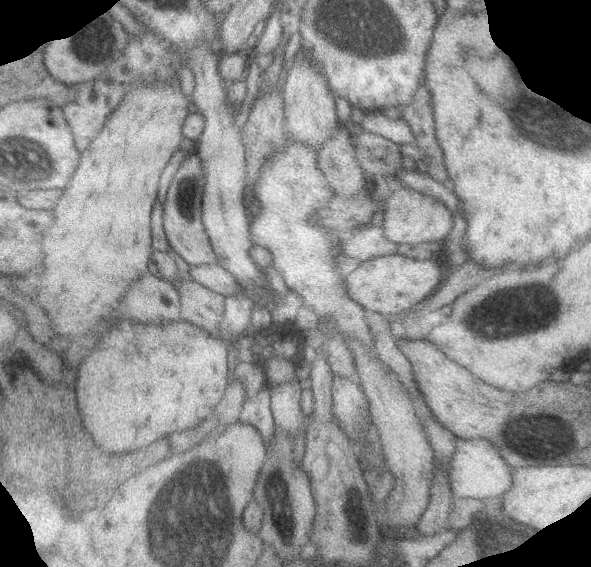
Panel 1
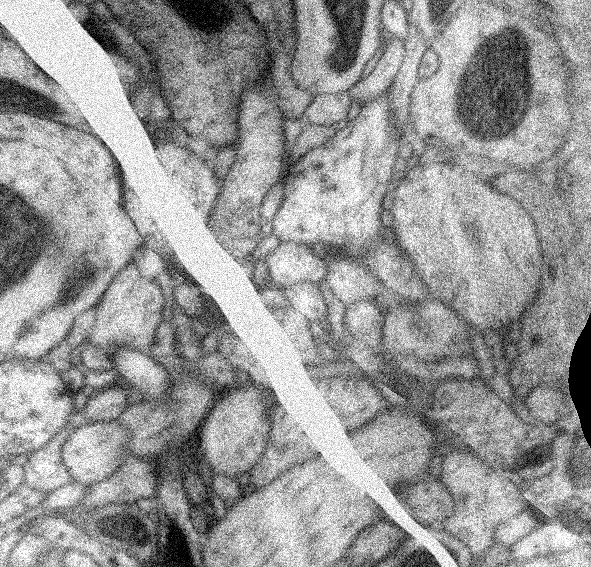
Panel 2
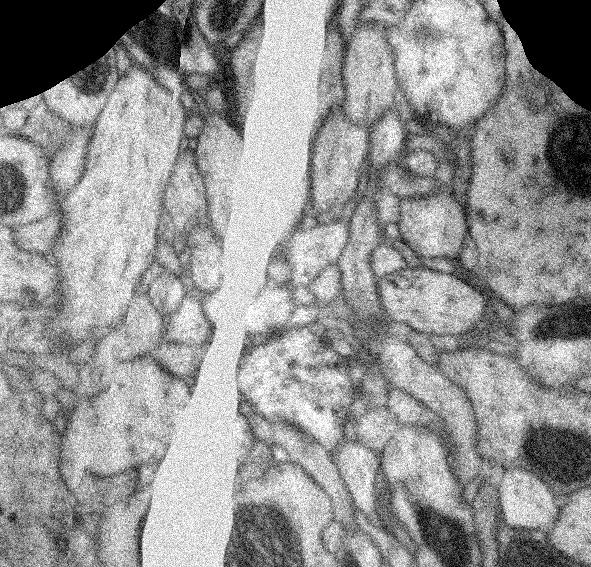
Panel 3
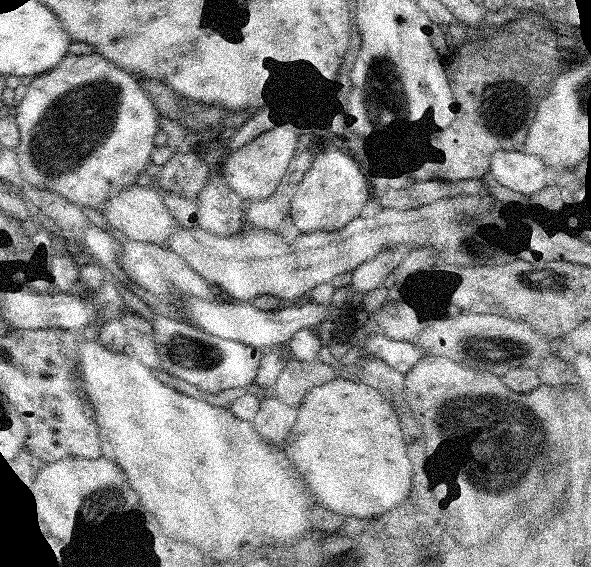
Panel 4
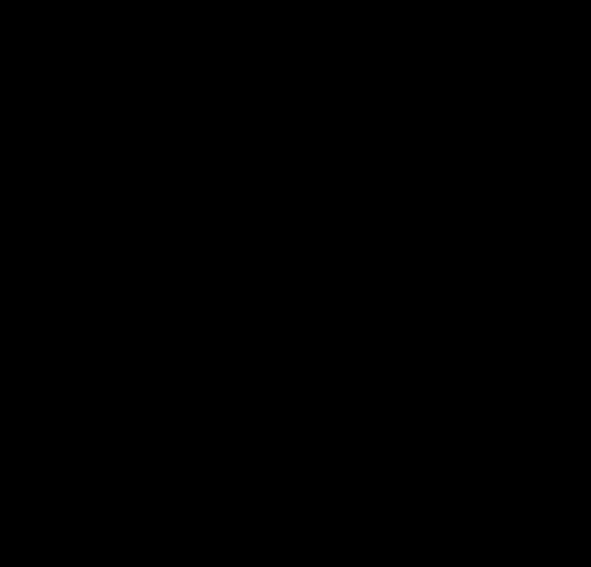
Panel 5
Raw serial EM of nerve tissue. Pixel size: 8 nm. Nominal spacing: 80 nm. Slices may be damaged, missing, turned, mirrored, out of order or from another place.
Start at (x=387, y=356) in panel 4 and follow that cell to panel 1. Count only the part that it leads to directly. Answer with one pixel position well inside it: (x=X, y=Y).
(x=258, y=408)

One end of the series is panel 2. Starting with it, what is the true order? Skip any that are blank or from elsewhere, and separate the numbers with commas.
2, 3, 1, 4

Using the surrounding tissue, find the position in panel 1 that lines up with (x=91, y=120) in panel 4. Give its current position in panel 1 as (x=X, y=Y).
(x=367, y=38)

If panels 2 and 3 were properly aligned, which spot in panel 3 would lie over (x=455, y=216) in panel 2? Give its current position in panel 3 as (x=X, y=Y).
(x=141, y=430)

